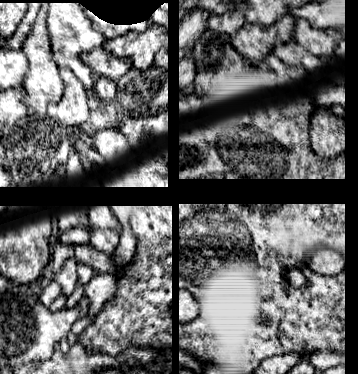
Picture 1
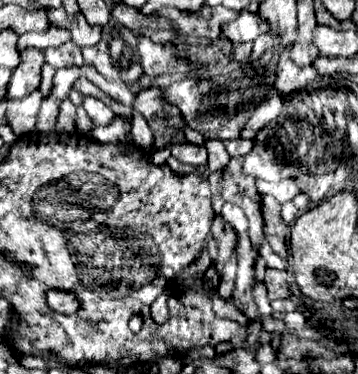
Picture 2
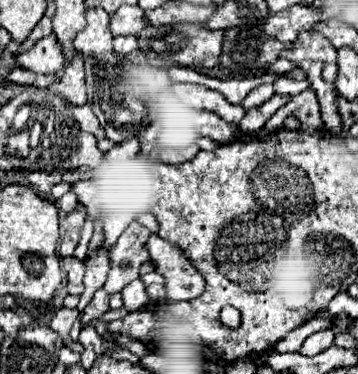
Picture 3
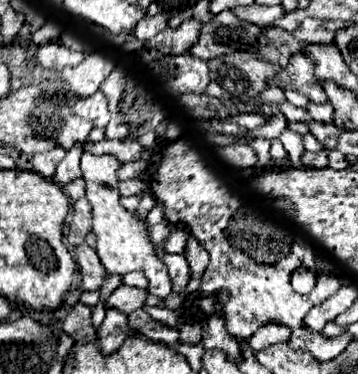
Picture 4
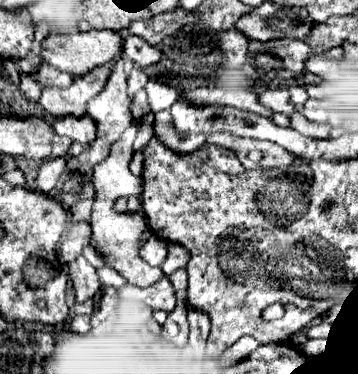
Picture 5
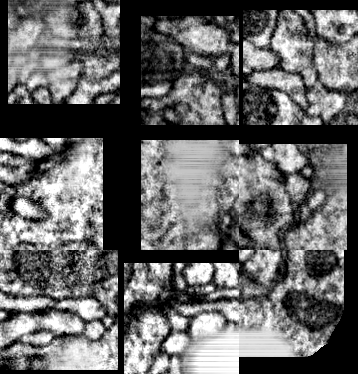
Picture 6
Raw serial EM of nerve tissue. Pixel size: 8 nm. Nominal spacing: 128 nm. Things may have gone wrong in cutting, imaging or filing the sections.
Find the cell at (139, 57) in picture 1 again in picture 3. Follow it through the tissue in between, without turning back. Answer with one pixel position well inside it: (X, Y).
(178, 12)

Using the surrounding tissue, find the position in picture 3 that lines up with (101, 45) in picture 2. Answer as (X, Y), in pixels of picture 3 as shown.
(255, 41)

